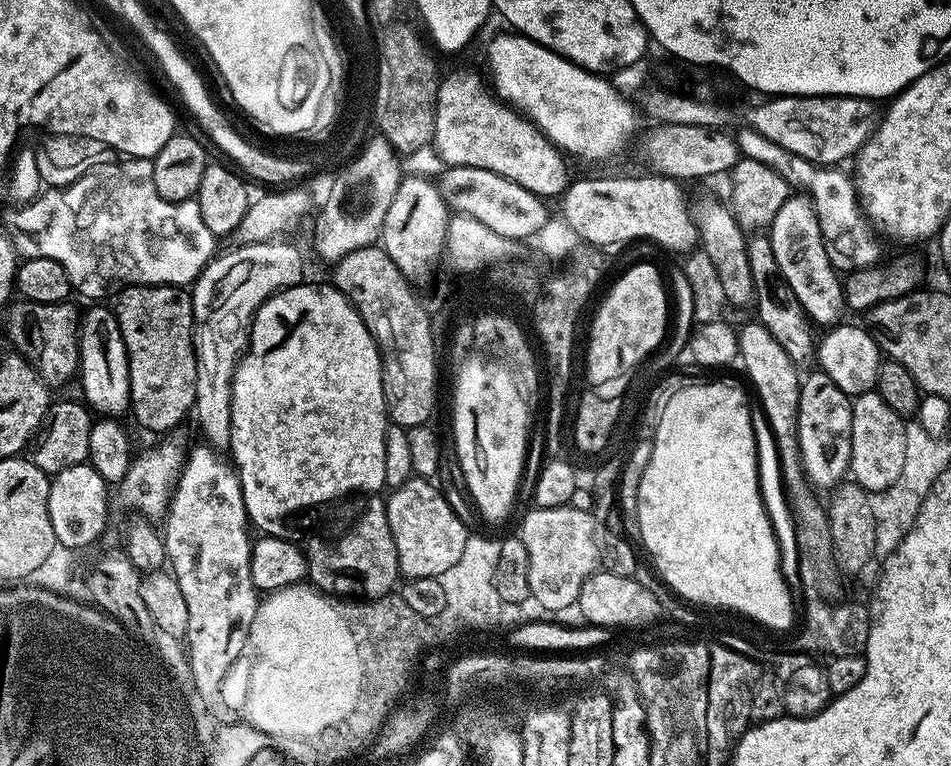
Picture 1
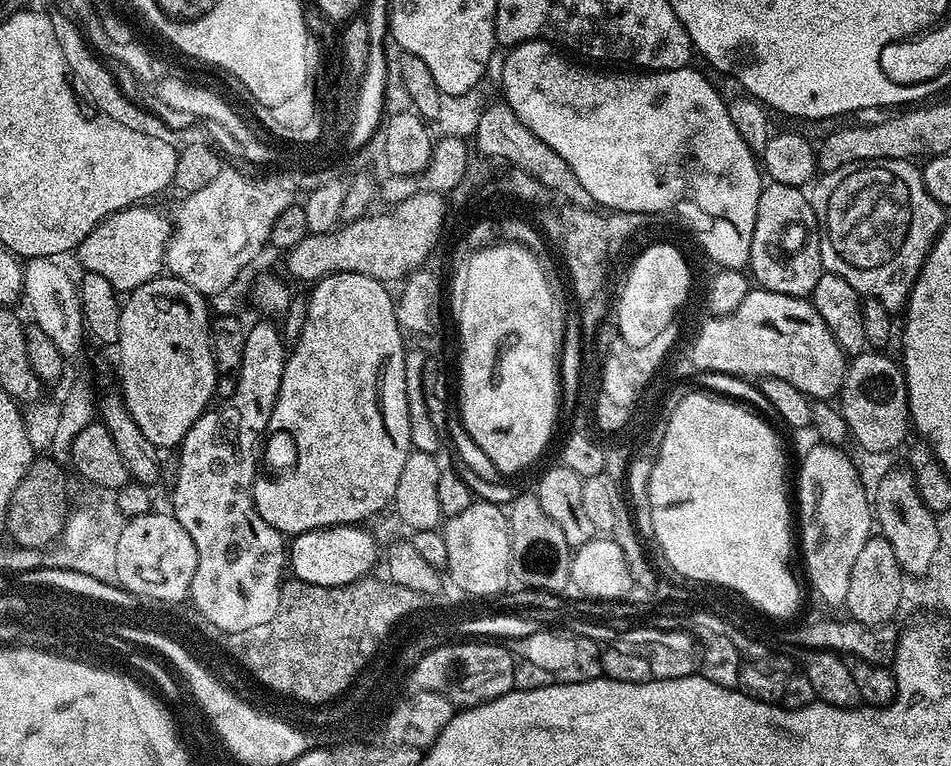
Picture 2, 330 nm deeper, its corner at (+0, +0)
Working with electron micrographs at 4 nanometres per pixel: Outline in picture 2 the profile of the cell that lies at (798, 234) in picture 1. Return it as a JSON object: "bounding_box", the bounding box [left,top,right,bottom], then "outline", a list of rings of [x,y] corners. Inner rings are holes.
{"bounding_box":[748,182,824,297],"outline":[[[771,182],[765,183],[761,187],[758,198],[758,218],[754,222],[754,238],[750,242],[748,264],[750,269],[752,268],[751,279],[759,287],[787,296],[811,297],[814,286],[818,286],[820,273],[824,271],[824,263],[820,253],[818,218],[812,209],[811,199],[801,189]]]}

